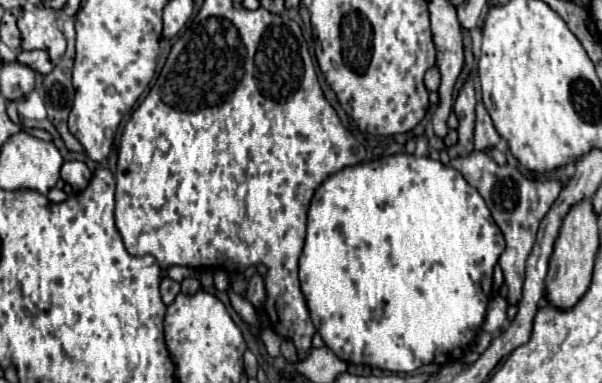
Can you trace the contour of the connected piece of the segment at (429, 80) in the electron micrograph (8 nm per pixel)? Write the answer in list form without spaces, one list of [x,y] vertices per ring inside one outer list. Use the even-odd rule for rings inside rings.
[[[437,66],[429,68],[427,74],[425,74],[425,86],[427,86],[427,90],[429,90],[429,92],[435,92],[435,90],[439,88],[439,82],[441,82],[439,68],[437,68]]]

